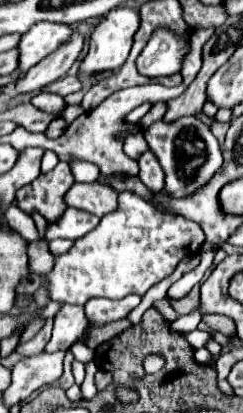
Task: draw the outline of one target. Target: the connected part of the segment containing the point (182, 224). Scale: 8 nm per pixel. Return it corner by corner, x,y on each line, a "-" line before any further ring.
121,191
119,205
113,213
103,215
99,225
91,233
77,239
75,245
67,253
59,255
53,271
47,277
29,275
27,279
21,279
21,283
17,285
17,293
19,293
19,289
23,289
23,293
35,293
41,285
47,285
53,301
73,303
73,305
85,305
91,297
109,297
109,299
119,297
121,299
129,293
145,295
155,283
159,283
161,279
171,275
181,259
185,259
187,255
199,253
203,243
205,243
205,237
203,237
203,229
199,223
195,223
183,215
163,213
133,191

